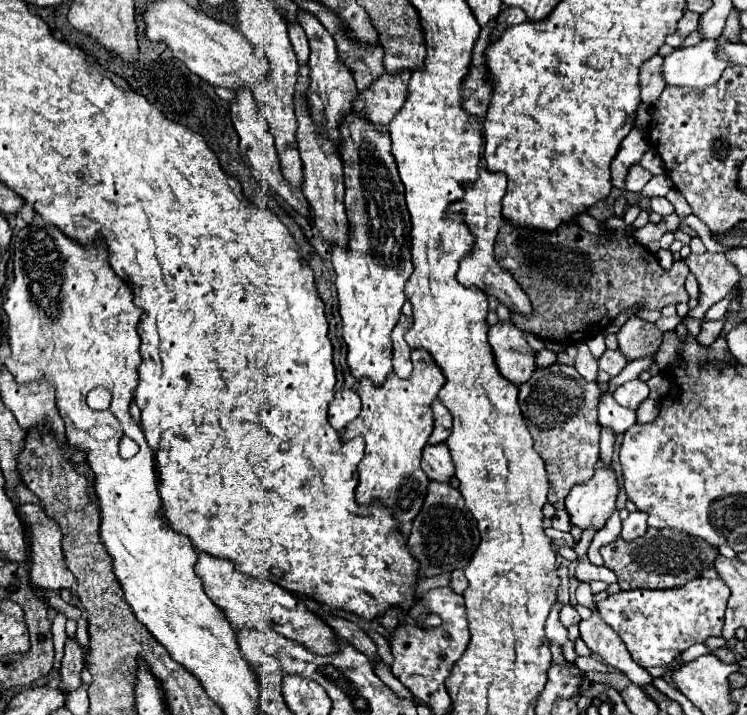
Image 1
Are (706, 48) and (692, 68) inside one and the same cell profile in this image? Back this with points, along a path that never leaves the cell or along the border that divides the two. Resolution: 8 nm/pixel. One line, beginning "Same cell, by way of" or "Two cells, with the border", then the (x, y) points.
Same cell, by way of (699, 58)

